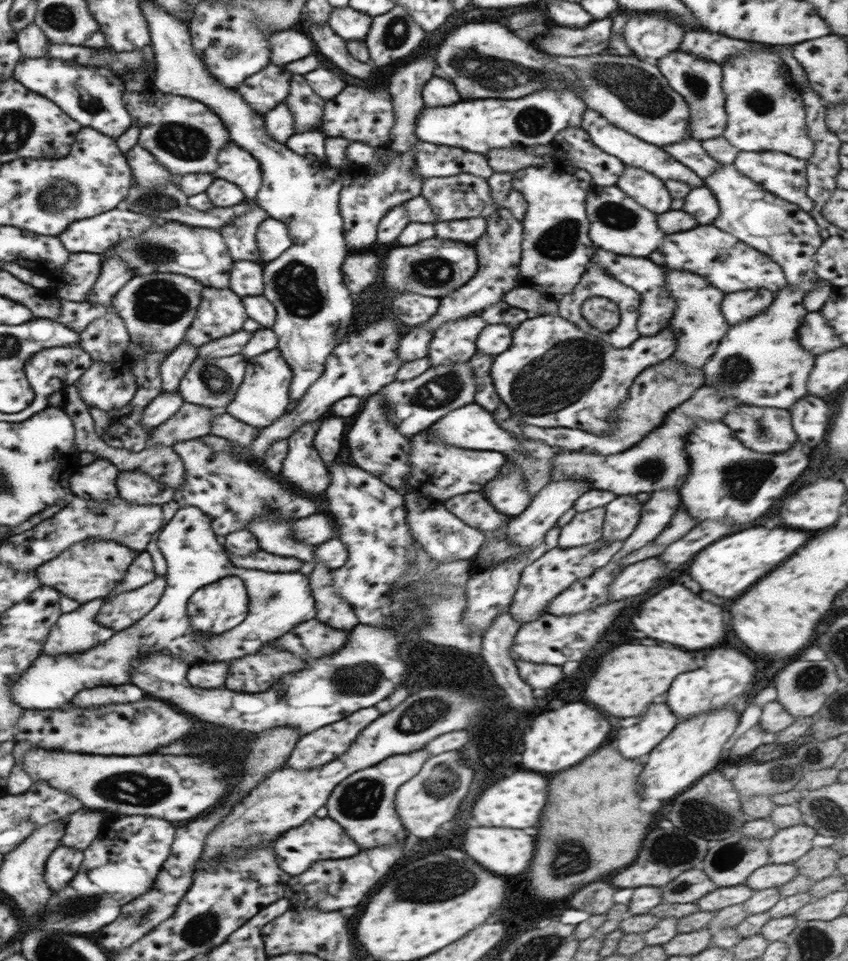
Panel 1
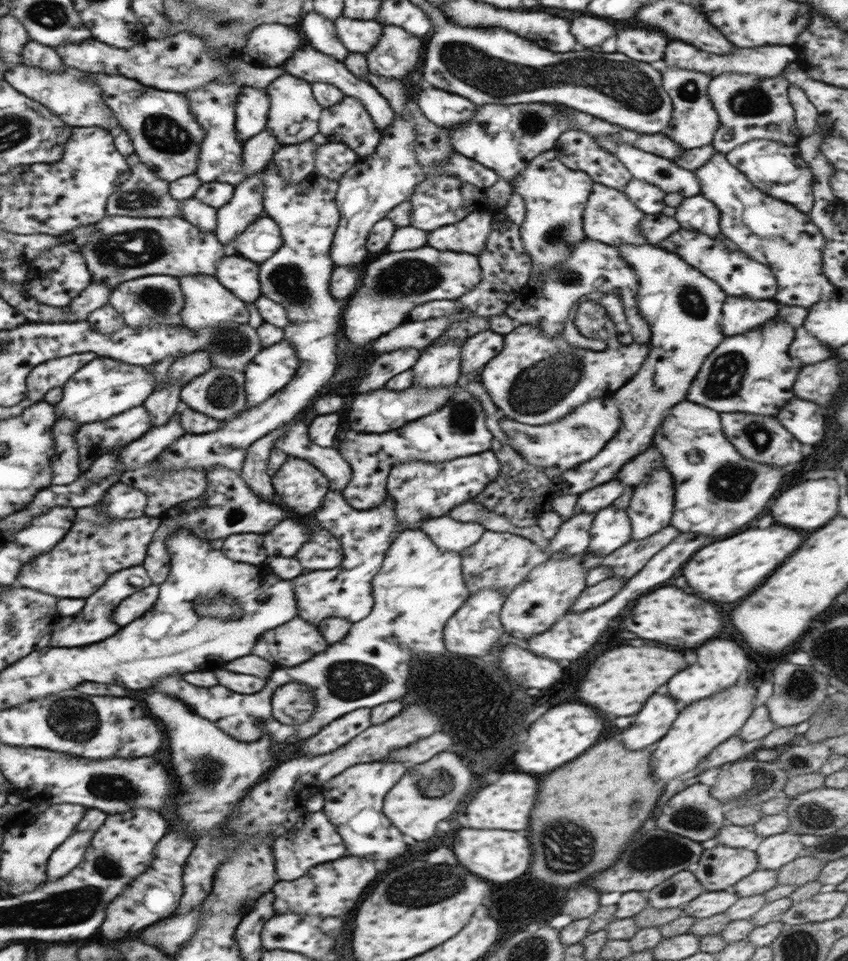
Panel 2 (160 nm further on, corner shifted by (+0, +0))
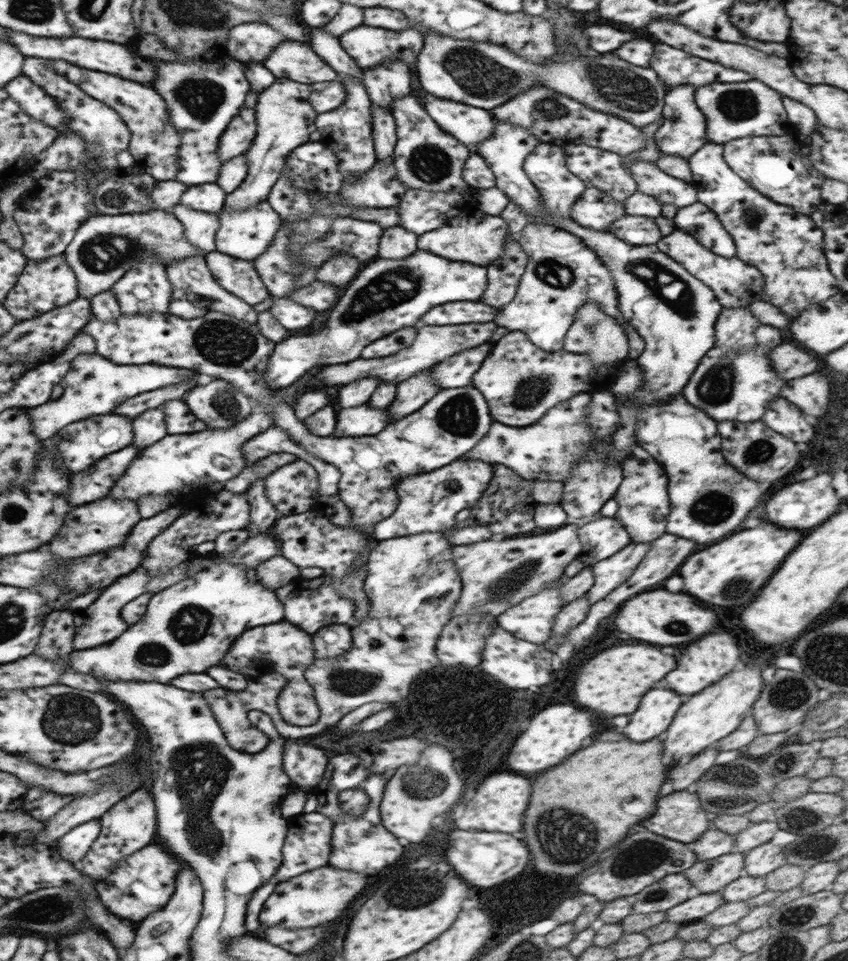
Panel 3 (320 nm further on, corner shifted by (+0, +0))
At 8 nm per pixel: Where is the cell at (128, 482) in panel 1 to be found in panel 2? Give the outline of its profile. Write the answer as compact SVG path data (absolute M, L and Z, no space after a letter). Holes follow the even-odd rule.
M122 482L112 485L99 501L103 512L111 518L140 518L148 504L146 493Z

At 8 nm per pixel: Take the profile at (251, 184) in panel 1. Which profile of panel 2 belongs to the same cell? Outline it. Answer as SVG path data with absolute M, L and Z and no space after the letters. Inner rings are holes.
M212 81L183 93L189 102L189 109L194 120L203 130L200 158L198 158L195 172L202 183L224 182L236 186L248 177L243 170L243 143L239 140L235 129L235 108L242 89L242 84Z

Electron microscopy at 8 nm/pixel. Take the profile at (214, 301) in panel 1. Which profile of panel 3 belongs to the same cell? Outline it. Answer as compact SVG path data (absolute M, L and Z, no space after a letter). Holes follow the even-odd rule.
M192 255L186 258L172 261L167 267L168 280L172 286L169 304L169 312L177 317L190 320L209 312L219 312L238 320L254 324L257 322L257 312L254 307L235 294L224 290L212 276L211 270L205 261L205 255Z

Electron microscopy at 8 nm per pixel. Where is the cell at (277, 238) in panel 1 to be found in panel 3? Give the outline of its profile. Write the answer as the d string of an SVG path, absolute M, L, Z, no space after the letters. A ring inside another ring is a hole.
M267 200L241 211L224 206L217 212L217 215L220 228L215 236L215 250L245 261L253 261L259 254L262 254L273 243L275 232L281 225L278 213Z

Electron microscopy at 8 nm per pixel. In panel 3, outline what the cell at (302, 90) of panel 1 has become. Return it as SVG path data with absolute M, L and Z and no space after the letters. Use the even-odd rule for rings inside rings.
M279 78L258 94L255 104L257 133L246 152L248 172L242 184L226 195L226 207L241 211L267 200L285 167L287 156L294 148L308 142L310 135L317 130L315 120L318 114L309 101L310 93L311 85Z

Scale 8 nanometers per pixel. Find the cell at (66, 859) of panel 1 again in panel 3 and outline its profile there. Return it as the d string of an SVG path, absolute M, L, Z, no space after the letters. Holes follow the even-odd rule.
M99 819L89 820L69 830L64 837L60 837L55 844L55 849L62 860L77 866L92 847L94 840L100 835L100 831Z

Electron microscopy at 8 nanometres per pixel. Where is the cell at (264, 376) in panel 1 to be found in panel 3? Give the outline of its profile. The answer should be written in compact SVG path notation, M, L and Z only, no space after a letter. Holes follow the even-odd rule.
M422 249L400 260L372 260L342 289L340 299L324 324L326 330L316 330L308 336L293 333L288 339L276 343L262 380L266 386L276 386L278 391L278 388L294 385L314 367L345 364L361 358L360 352L371 342L421 323L421 318L431 308L448 302L478 301L486 288L486 267L450 260Z

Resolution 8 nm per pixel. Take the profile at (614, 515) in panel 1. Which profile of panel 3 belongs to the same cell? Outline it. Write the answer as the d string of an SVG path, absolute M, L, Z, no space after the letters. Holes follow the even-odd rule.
M612 516L583 522L577 533L583 546L578 557L586 567L610 558L620 552L622 547L631 543L628 531L624 530L624 527Z

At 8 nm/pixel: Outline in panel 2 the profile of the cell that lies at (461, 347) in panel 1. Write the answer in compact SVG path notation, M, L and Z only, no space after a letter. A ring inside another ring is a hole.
M436 340L421 351L418 362L411 369L414 373L412 383L414 387L424 387L424 389L440 389L442 387L450 387L457 384L457 380L462 375L462 367L460 367L460 354L463 342L454 342L451 340Z

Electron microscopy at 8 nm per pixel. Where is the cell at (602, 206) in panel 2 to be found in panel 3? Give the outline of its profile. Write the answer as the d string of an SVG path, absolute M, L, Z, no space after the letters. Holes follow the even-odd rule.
M588 186L571 206L574 221L597 231L609 231L612 222L624 215L623 201L614 200L596 187Z

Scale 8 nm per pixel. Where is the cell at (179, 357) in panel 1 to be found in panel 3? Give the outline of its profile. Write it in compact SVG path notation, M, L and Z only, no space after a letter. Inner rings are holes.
M161 406L139 414L134 419L134 438L131 445L143 450L166 437L166 421L164 421L164 418L166 418L166 414L164 414Z

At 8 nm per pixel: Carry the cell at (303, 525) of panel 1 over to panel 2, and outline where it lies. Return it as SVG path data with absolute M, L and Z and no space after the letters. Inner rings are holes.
M284 519L263 536L267 556L295 556L297 550L311 538L301 520Z

